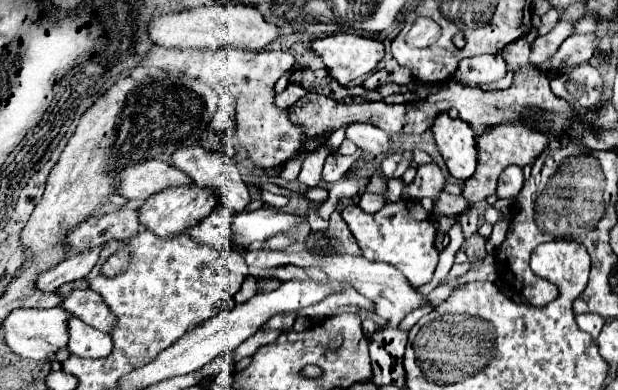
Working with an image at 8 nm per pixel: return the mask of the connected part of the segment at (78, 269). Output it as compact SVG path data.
M98 245L94 249L86 249L78 255L66 257L56 269L50 269L48 273L40 275L40 281L36 283L38 289L56 291L64 283L84 279L92 271L92 267L98 263L98 257L100 257L102 249L104 249L104 245Z

